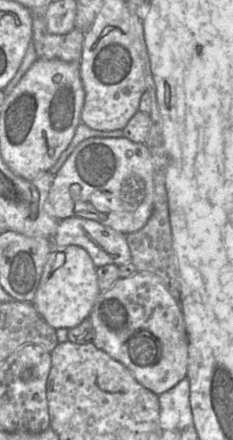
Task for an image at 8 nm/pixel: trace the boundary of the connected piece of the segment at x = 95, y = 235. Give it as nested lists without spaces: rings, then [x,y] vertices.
[[[72,217],[59,220],[50,243],[52,248],[70,245],[82,247],[97,268],[107,264],[120,266],[131,261],[125,234],[86,218]]]

